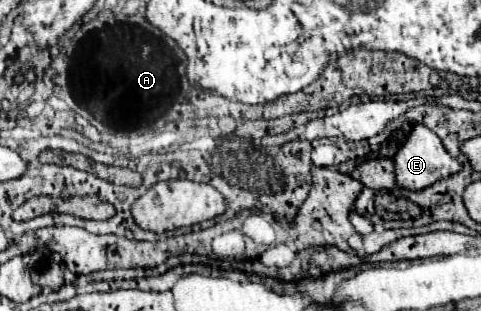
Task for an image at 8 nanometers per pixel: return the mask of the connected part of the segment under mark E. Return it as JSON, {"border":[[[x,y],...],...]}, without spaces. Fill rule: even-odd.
{"border":[[[417,124],[413,128],[413,132],[407,138],[407,142],[399,148],[399,152],[395,154],[393,160],[395,160],[397,184],[401,188],[407,188],[407,190],[425,190],[431,184],[435,184],[437,180],[453,176],[453,174],[461,172],[461,168],[463,168],[463,162],[459,162],[455,156],[451,156],[445,150],[441,138],[435,132],[431,132],[429,128],[425,128],[423,124]]]}

